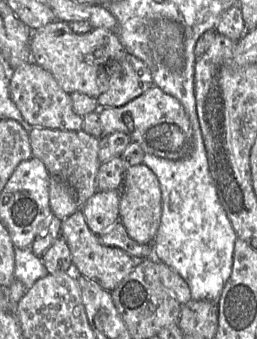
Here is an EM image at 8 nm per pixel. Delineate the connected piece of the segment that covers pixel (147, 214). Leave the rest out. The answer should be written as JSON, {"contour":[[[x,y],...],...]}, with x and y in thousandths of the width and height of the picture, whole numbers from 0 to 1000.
{"contour":[[[556,481],[486,504],[463,563],[463,652],[498,693],[537,717],[591,717],[623,664],[630,584],[607,516]]]}

